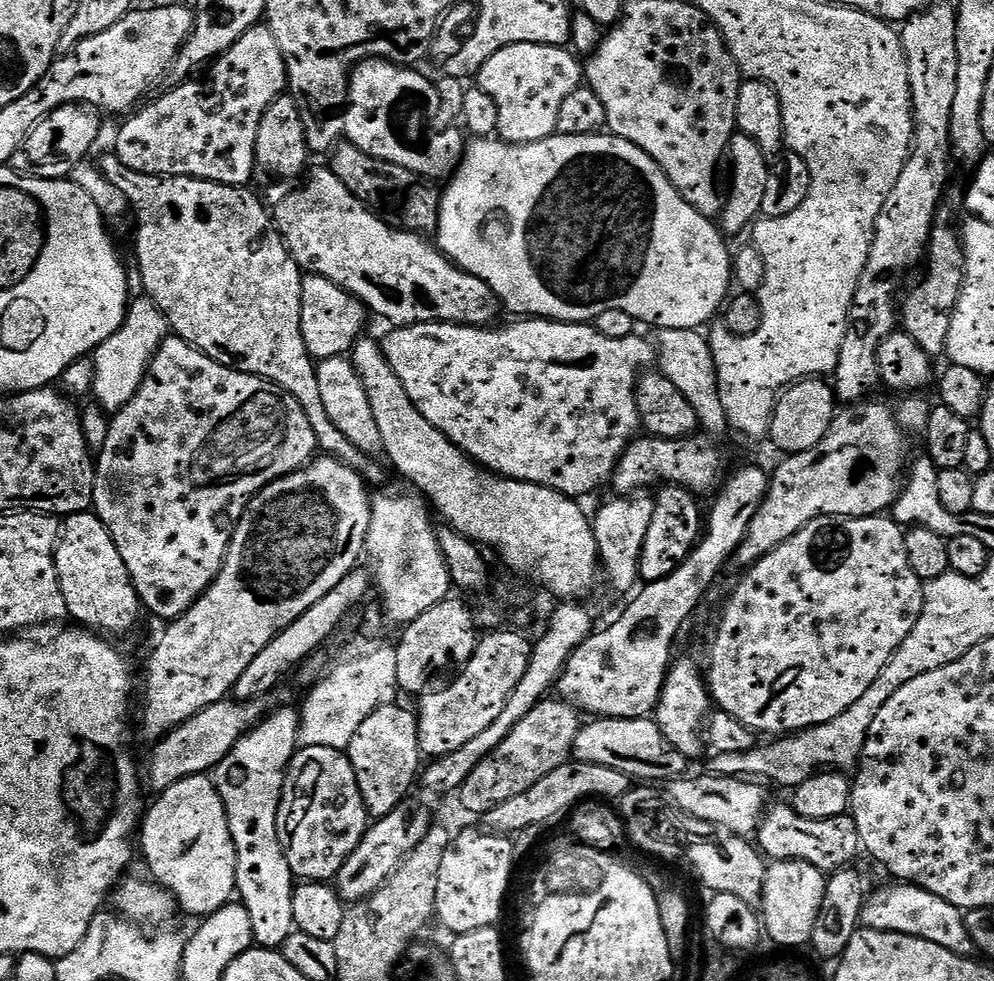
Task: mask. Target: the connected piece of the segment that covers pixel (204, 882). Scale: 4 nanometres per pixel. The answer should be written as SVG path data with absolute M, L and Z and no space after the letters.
M211 775L191 776L190 778L182 778L182 782L178 782L174 786L170 786L165 792L159 793L155 797L156 801L147 805L146 811L142 816L142 823L138 829L138 844L144 847L144 860L148 863L151 879L160 887L165 888L174 899L176 899L179 911L181 913L189 912L195 918L203 918L214 914L222 906L226 906L236 896L236 851L234 850L234 842L230 838L230 826L226 818L226 810L222 798L218 794L216 785Z

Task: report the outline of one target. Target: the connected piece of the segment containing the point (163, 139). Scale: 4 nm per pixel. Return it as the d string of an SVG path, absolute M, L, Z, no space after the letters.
M267 23L256 24L230 50L216 57L207 72L205 80L192 78L177 84L161 100L127 117L129 120L116 136L114 154L130 170L251 185L252 171L258 168L256 139L260 119L288 87L288 71L282 50L278 50L278 38L274 38Z

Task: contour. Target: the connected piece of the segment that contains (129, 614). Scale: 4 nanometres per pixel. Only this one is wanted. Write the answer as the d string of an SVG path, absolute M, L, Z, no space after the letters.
M95 511L63 517L60 540L56 544L56 569L68 615L77 625L108 638L124 636L131 630L132 623L142 613L140 595L128 577L126 562L122 562L114 538L110 538Z

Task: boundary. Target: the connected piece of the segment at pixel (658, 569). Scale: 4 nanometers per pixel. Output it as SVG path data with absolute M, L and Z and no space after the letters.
M670 484L661 487L660 496L655 497L656 509L654 518L650 518L650 530L646 530L646 542L642 542L642 554L640 555L640 580L644 584L653 584L678 570L678 566L683 564L692 555L692 549L696 547L702 536L702 512L700 516L700 504L697 493L688 488L683 488L680 484Z

